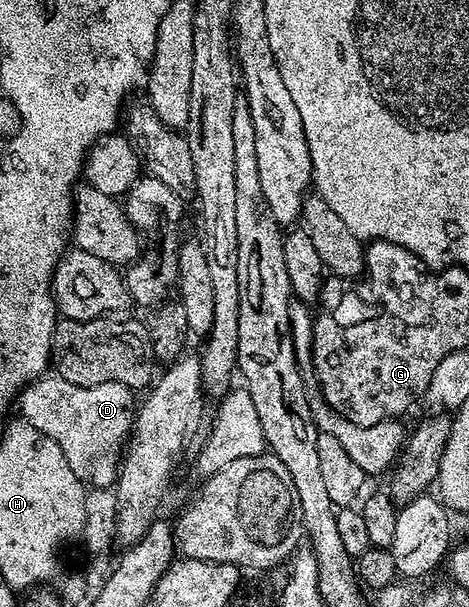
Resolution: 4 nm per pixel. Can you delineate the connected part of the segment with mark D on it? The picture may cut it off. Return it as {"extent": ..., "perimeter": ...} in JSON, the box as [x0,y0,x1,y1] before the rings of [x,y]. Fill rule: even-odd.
{"extent":[20,375,134,488],"perimeter":[[[45,375],[20,394],[20,416],[55,441],[69,467],[84,483],[110,488],[118,478],[119,460],[133,428],[134,392],[120,382],[79,386],[56,375]]]}

